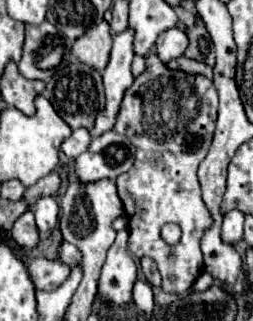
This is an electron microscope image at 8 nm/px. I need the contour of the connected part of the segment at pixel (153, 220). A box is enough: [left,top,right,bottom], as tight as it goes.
[113,54,217,294]

